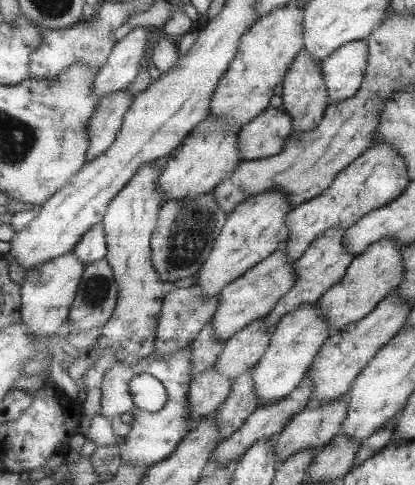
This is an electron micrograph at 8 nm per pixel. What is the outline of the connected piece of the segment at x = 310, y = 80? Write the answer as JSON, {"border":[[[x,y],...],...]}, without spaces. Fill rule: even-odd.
{"border":[[[303,49],[285,75],[286,79],[283,82],[282,91],[283,105],[281,107],[285,108],[294,118],[292,134],[315,130],[325,118],[326,108],[330,102],[330,94],[326,88],[325,78],[323,78],[322,61],[315,60],[309,52],[305,52]]]}

